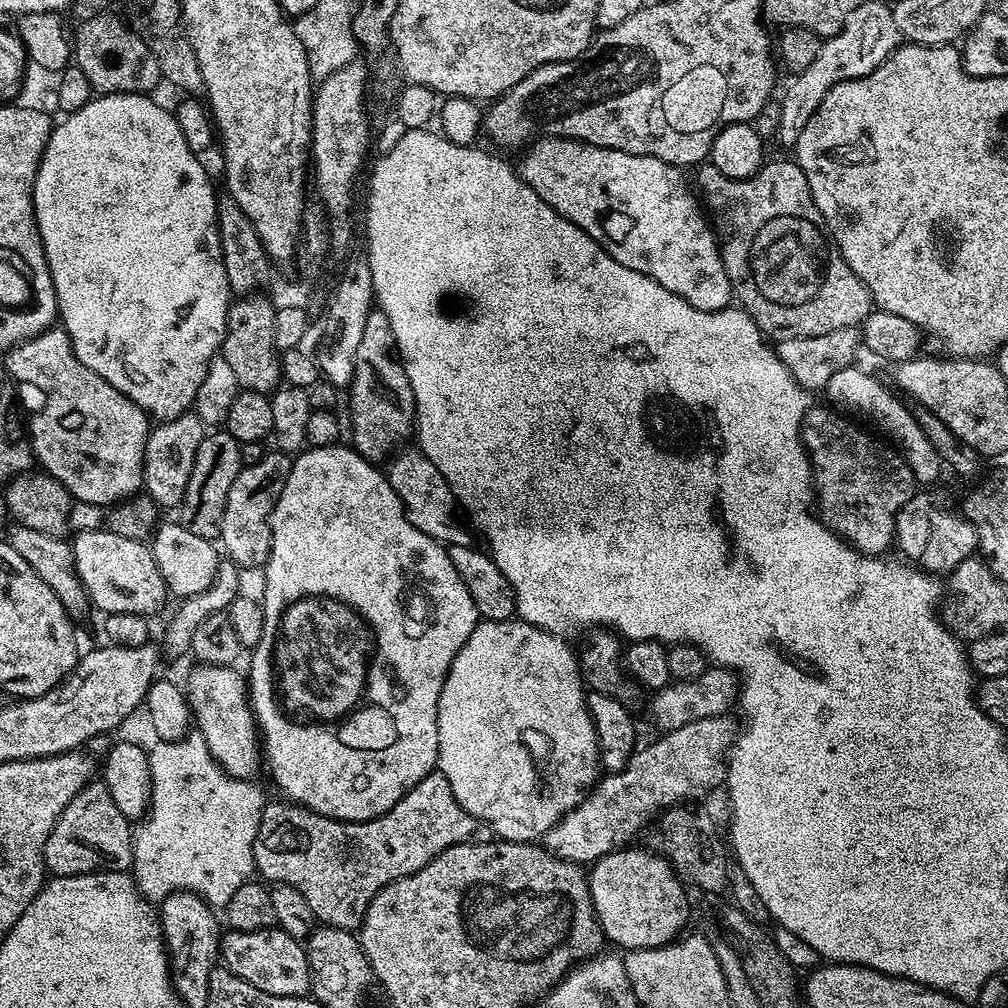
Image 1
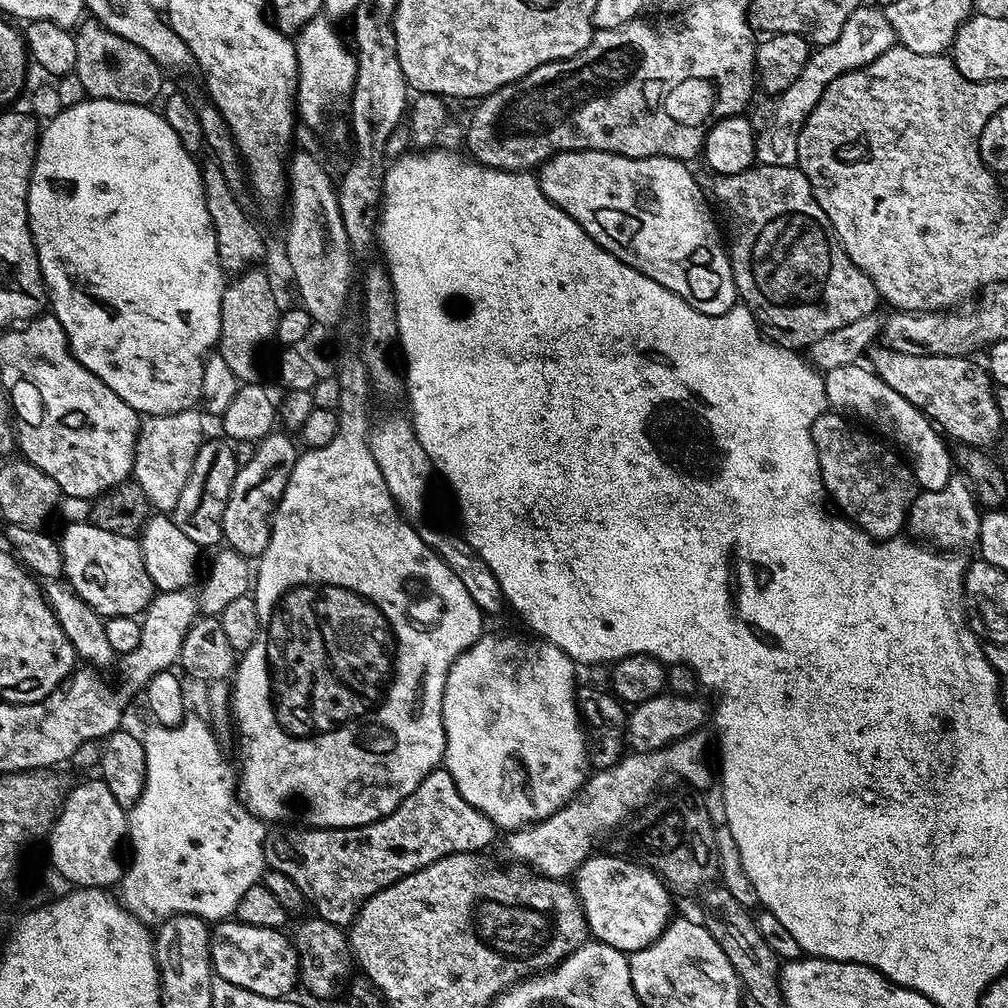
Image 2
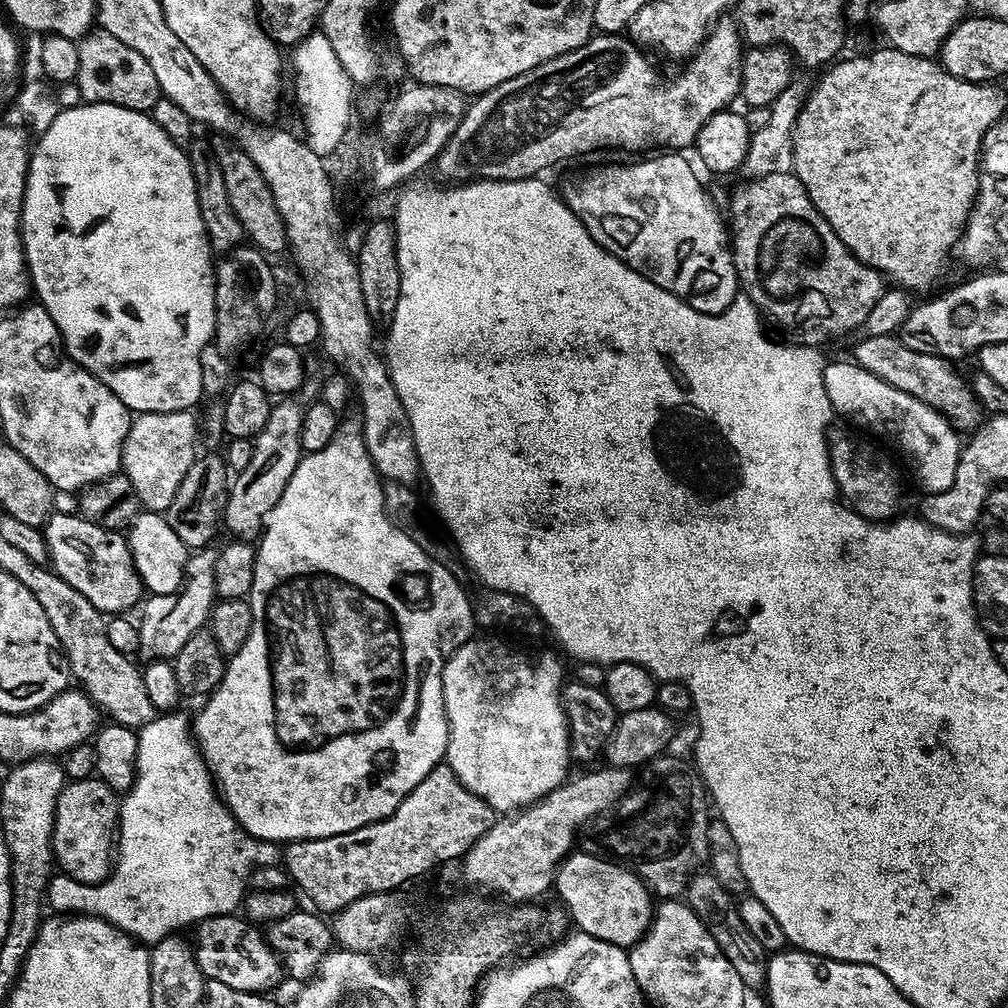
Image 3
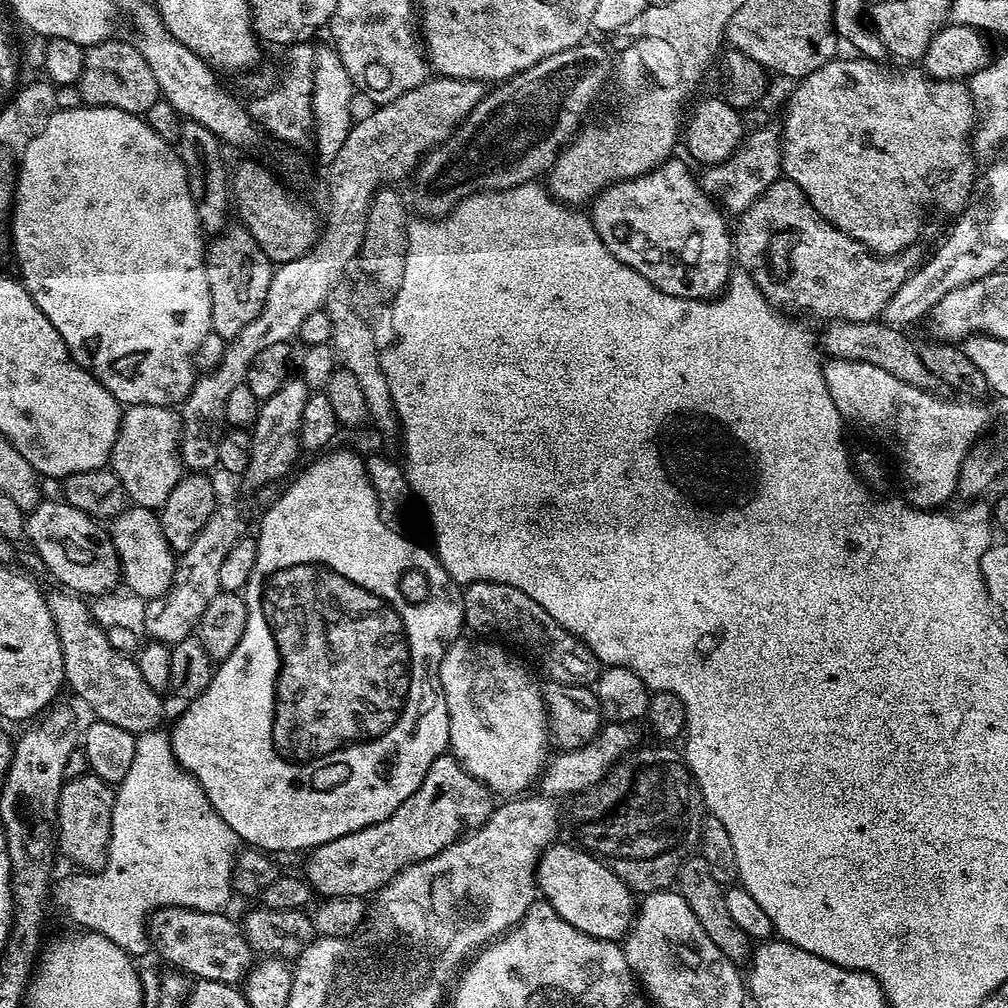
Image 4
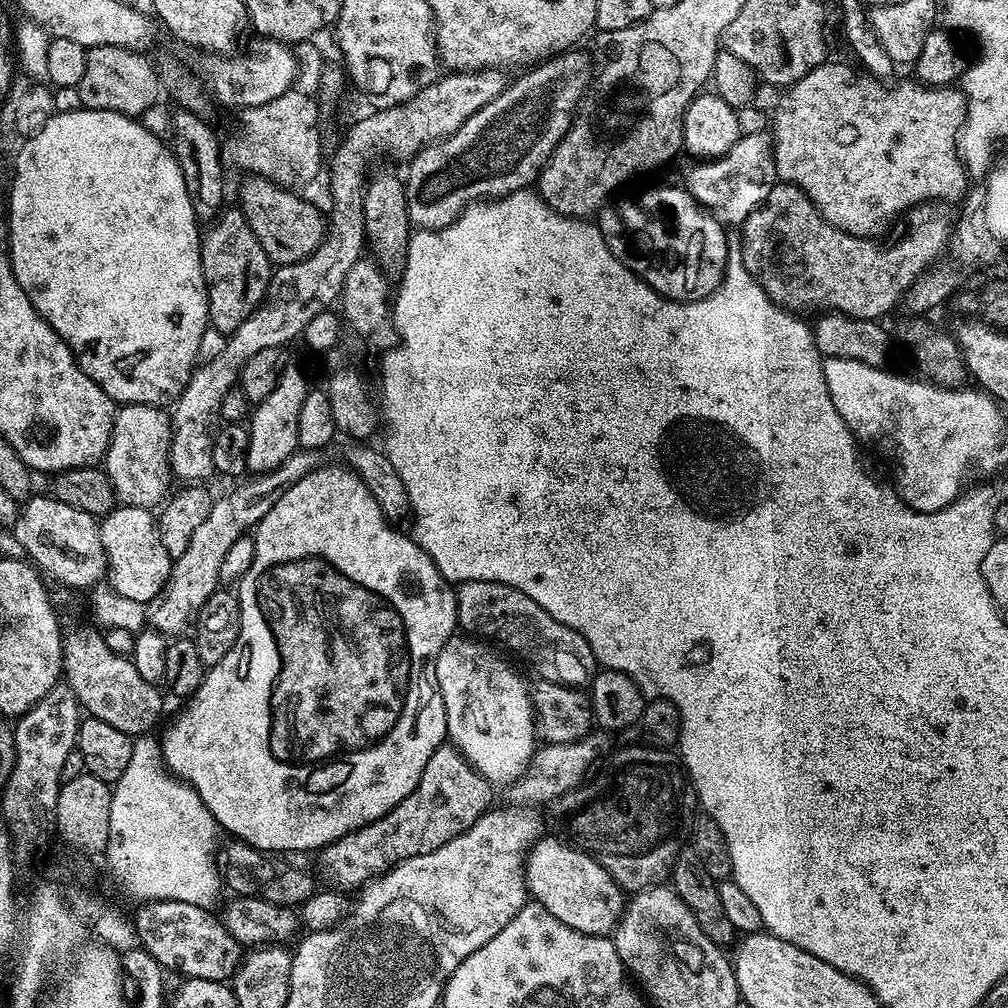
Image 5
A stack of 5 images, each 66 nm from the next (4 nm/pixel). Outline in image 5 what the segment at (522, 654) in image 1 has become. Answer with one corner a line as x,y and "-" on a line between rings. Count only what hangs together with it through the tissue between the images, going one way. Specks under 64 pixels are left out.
454,634
442,646
436,659
436,677
446,706
447,739
455,744
472,767
482,773
493,785
506,786
524,772
524,767
532,759
532,753
538,747
536,721
532,715
530,688
520,681
520,676
504,660
499,660
491,647
485,646
479,639
464,634

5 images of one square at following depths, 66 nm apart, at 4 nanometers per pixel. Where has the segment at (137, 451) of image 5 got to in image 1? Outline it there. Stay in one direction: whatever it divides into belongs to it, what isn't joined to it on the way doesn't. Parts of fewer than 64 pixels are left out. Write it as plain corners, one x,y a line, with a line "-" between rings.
189,410
183,416
173,420
157,423
148,433
148,441
144,447
144,482
143,491
151,496
161,509
179,509
184,502
186,486
190,482
190,474
194,470
194,458
198,454
198,446
202,446
206,435
206,425
200,421
195,411

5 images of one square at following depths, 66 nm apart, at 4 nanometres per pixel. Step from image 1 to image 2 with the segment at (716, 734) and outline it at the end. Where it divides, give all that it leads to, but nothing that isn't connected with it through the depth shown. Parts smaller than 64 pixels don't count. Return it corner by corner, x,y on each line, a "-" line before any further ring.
693,734
682,737
680,740
668,744
662,749
654,749
653,752
629,751
620,757
620,761
609,768
602,768
593,771
588,779
584,781
584,787
580,789
578,795
562,805
554,814
550,814
545,820
538,820
534,824
529,824
527,828
518,828
507,833
508,841
504,848
508,851
508,860
517,864
523,864
532,869
533,872
550,876
555,880
568,880
579,868
582,862
586,862
589,856
593,855
596,840
600,840
604,835
615,833
629,819
630,814
635,814
649,803
657,795
660,783
667,776
677,776
680,780
689,780
693,784
691,787
704,788
708,783
713,783
714,772
708,769
708,760
704,757
704,747
708,740
703,734

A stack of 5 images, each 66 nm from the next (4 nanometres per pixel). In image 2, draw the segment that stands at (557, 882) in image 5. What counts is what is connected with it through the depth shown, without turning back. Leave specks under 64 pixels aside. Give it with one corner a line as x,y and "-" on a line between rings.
593,854
574,874
576,896
584,910
591,935
614,950
631,954
650,946
673,919
673,893
657,872
620,854

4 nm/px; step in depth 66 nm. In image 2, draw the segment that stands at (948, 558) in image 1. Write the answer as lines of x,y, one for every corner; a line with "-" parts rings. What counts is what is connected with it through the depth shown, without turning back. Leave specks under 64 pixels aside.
953,474
948,479
942,490
930,490
929,492
917,491
914,502
908,508
908,519
906,528
917,541
927,542
940,550
965,550
977,543
980,539
980,518
982,515
981,505
976,499
976,493
971,484
962,474

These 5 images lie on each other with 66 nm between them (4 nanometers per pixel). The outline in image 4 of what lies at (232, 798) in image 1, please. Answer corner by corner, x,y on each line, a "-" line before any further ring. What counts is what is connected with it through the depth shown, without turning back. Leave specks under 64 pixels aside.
164,730
142,733
137,735
134,762
130,766
126,778
118,786
118,798
112,807
112,829
110,830
110,842
108,843
108,861
95,874
64,876
61,880
59,877
51,889
50,900
53,905
56,903
74,923
81,924
81,929
102,934
106,938
110,938
110,942
117,944
129,956
139,958
139,956
144,956
147,952
150,952
146,935
146,921
156,909
189,908
199,912
219,912
227,909
228,899
233,899
234,896
232,891
232,867
236,861
236,853
241,851
241,848
242,841
240,837
234,834
234,830
230,830
230,826
226,826
226,822
222,822
222,818
214,810
210,798
206,798
199,782
181,764
176,763
176,756
172,753
172,742
169,733

